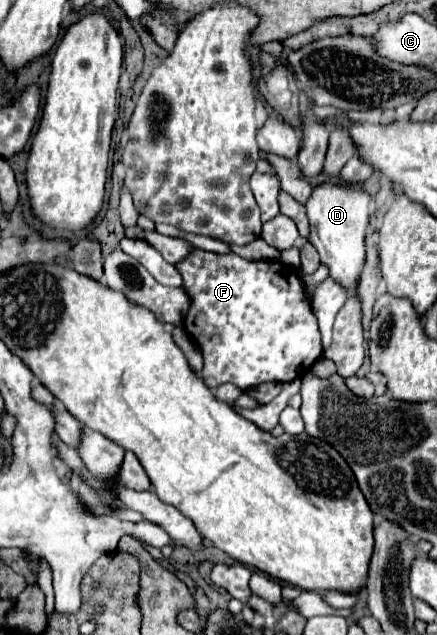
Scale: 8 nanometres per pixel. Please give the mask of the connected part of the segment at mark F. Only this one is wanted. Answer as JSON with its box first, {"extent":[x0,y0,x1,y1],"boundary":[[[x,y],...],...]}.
{"extent":[176,250,322,390],"boundary":[[[194,250],[182,264],[176,266],[184,278],[184,288],[190,296],[190,310],[184,318],[184,328],[186,332],[198,342],[200,346],[200,352],[204,356],[204,368],[202,368],[202,378],[204,382],[210,386],[210,388],[216,388],[224,382],[232,382],[236,384],[240,390],[246,390],[246,388],[254,388],[262,382],[290,382],[290,380],[296,380],[300,378],[314,362],[318,356],[322,356],[322,342],[320,342],[320,330],[318,330],[318,320],[312,312],[312,306],[304,294],[304,286],[300,282],[300,274],[296,268],[280,262],[280,260],[258,260],[258,262],[252,262],[252,260],[244,260],[236,254],[214,254],[214,252],[204,252],[204,250]]]}

